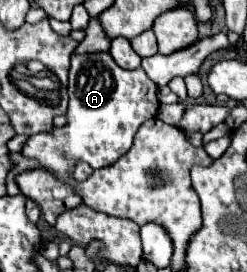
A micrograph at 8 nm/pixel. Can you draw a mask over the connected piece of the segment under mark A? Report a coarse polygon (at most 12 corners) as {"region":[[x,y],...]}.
{"region":[[74,54],[68,126],[22,154],[68,182],[114,164],[158,112],[144,70]]}

